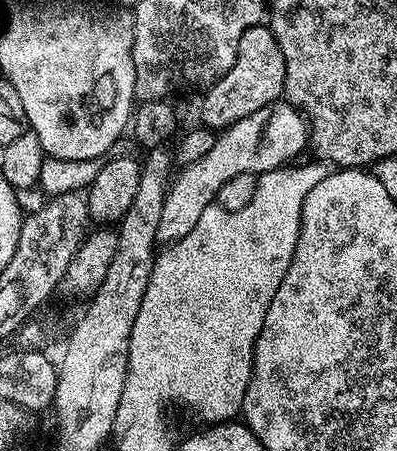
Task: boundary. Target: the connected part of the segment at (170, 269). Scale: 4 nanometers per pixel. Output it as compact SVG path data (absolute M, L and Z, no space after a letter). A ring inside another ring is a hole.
M309 160L306 166L290 164L280 166L260 175L257 179L255 196L251 196L251 204L247 208L239 208L239 212L227 212L222 206L211 205L199 216L195 228L183 236L183 240L170 242L156 255L153 271L147 282L147 290L143 294L139 312L131 326L129 338L129 355L127 356L126 382L133 382L133 402L159 402L159 432L171 429L172 406L186 406L194 410L205 424L216 424L236 419L241 414L243 400L247 396L247 384L253 375L253 349L257 343L259 332L263 328L263 320L267 316L267 308L271 308L271 300L275 300L275 292L279 292L279 284L283 284L283 276L287 276L287 268L291 268L291 260L295 256L295 244L301 231L301 213L303 200L307 200L307 192L319 184L331 172L330 167L320 160Z

